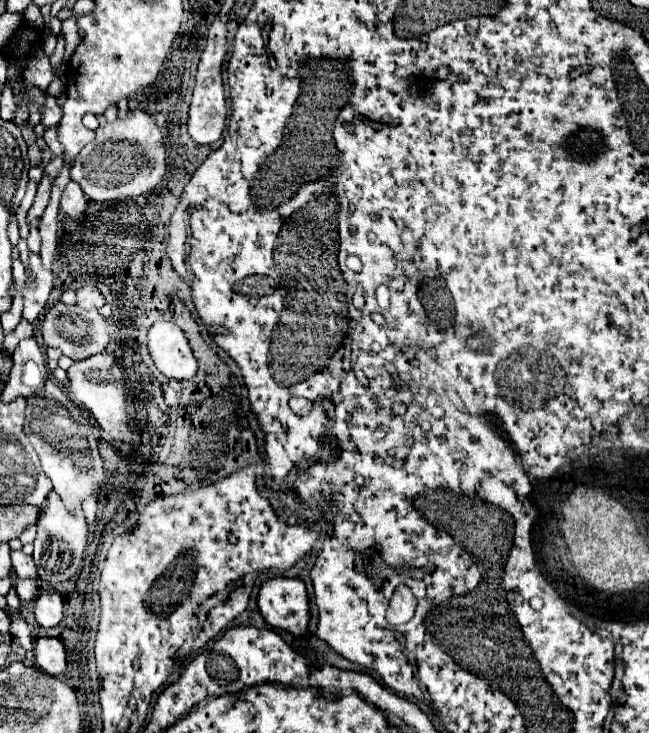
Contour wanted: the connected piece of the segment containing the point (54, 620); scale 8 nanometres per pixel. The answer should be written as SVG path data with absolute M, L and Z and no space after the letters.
M40 593L34 605L34 615L42 627L56 627L64 617L64 599L58 593Z

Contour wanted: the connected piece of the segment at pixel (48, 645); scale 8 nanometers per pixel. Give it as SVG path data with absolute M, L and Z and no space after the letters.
M42 637L34 647L36 665L48 675L60 675L66 669L66 651L58 637Z

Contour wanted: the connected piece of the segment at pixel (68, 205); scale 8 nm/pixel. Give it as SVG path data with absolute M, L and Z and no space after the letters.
M70 181L62 193L60 199L60 209L70 217L72 223L80 221L80 217L86 213L88 207L88 199L84 195L84 191L80 189L80 185L76 185L74 181Z

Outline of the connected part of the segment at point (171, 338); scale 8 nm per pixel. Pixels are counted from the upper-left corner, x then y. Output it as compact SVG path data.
M160 321L152 325L148 331L148 349L154 365L168 377L190 379L198 371L198 361L188 337L176 323Z

